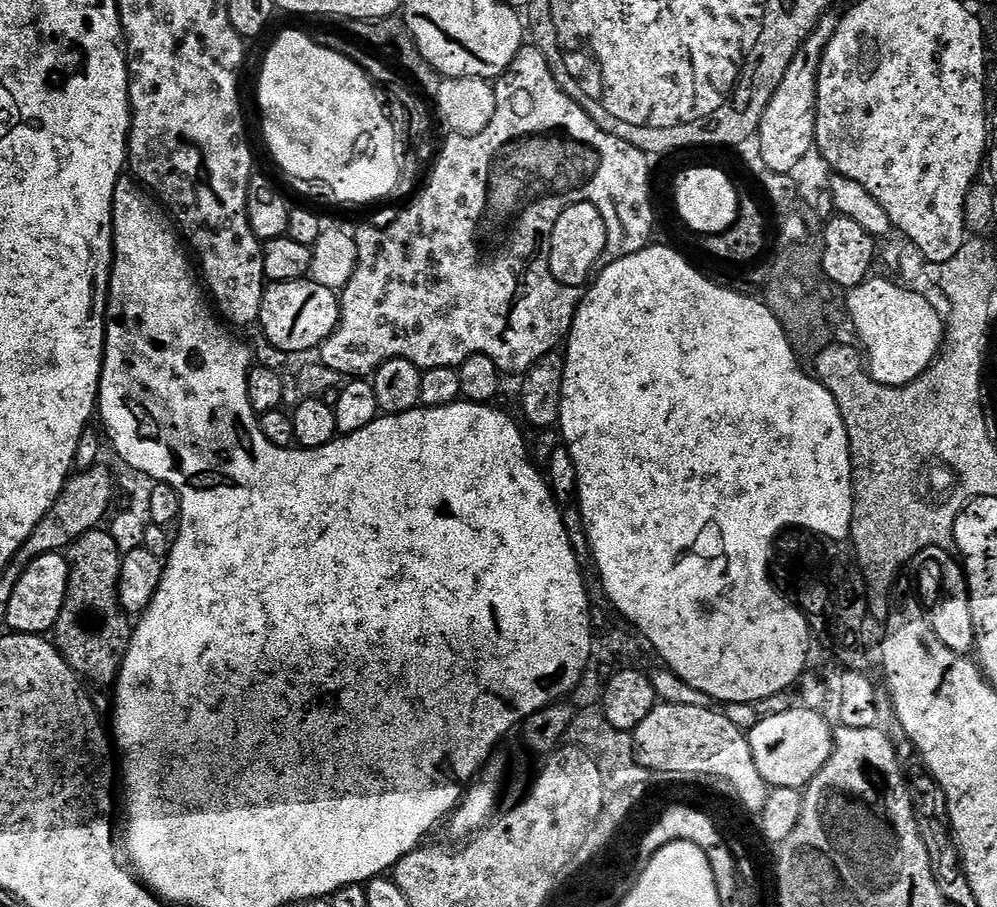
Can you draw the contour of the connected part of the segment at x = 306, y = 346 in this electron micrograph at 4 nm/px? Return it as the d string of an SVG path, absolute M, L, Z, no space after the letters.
M311 278L269 283L264 289L258 324L259 327L264 327L265 338L280 352L308 352L311 348L312 351L319 349L340 325L340 296L336 290L327 289Z

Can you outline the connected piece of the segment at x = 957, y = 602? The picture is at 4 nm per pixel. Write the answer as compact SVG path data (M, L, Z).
M930 548L918 553L910 568L921 576L918 595L926 605L928 621L942 646L950 646L950 650L955 652L971 653L976 646L976 631L974 614L970 614L968 577L964 574L961 561L951 552Z

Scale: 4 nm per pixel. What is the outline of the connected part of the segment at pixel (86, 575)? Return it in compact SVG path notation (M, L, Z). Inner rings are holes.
M99 526L74 541L67 549L66 557L69 582L61 613L54 625L56 649L77 676L89 685L115 685L132 641L134 627L129 613L121 604L119 582L122 555L110 532Z

